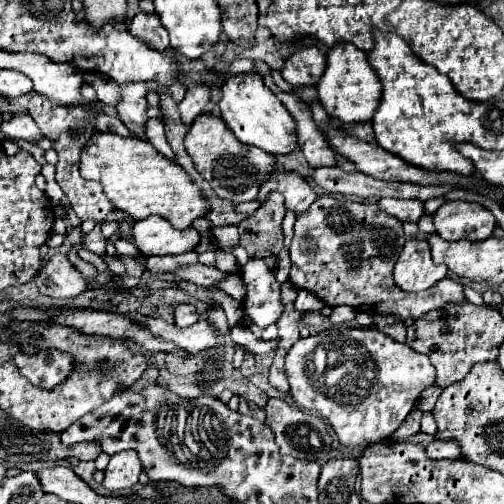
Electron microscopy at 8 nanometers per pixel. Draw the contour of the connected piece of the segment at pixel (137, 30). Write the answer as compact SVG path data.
M138 11L130 23L130 33L136 35L138 39L144 39L146 43L150 43L156 51L164 51L170 45L168 31L164 31L156 13Z

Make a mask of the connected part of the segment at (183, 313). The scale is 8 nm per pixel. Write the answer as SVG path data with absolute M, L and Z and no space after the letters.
M178 305L174 309L174 323L178 327L190 327L198 319L200 319L200 315L198 315L198 311L196 311L194 305Z

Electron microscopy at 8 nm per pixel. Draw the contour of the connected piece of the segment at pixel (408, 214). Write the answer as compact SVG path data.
M380 199L378 201L382 211L388 211L390 215L398 217L400 221L412 221L416 223L424 215L424 203L418 199Z

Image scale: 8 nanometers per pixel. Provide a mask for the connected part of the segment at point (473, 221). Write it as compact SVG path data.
M448 201L434 215L436 233L446 241L484 241L496 227L494 215L480 203Z

